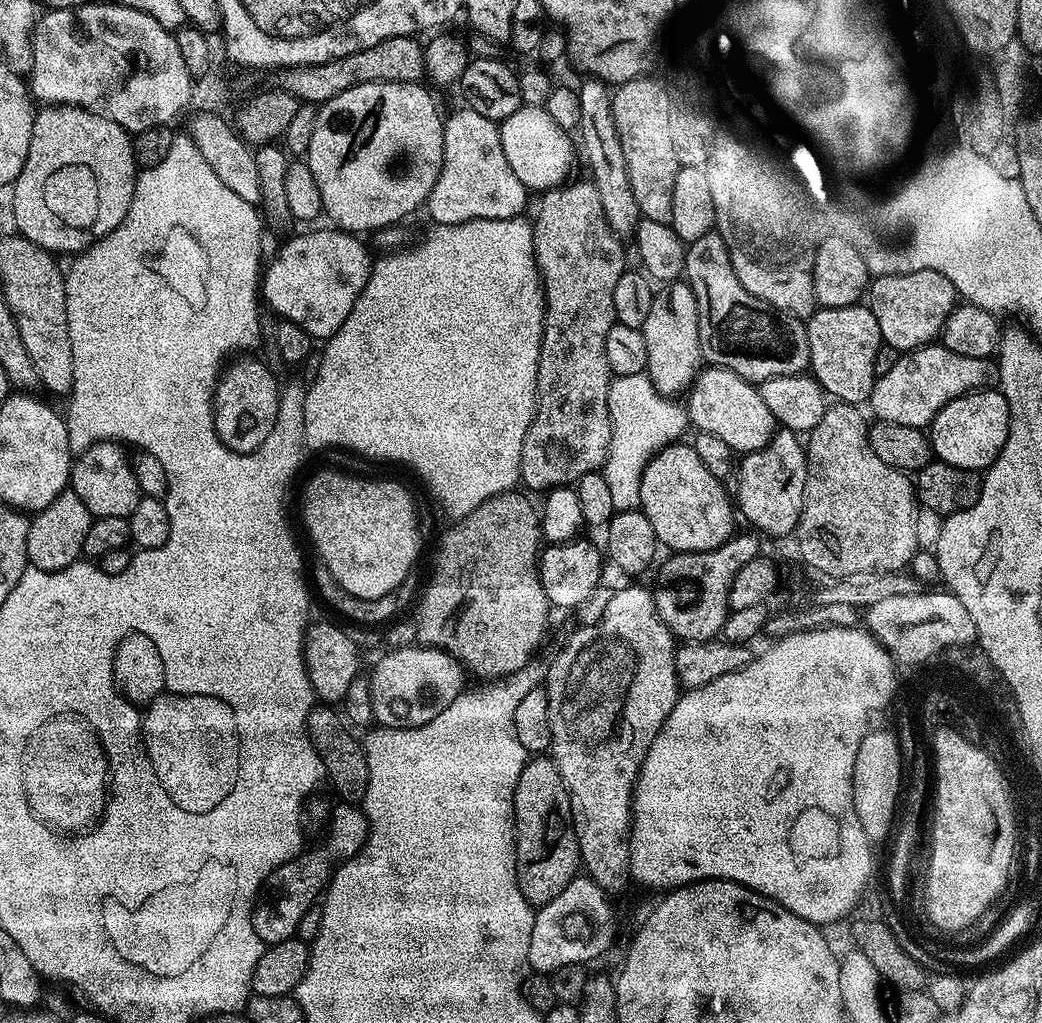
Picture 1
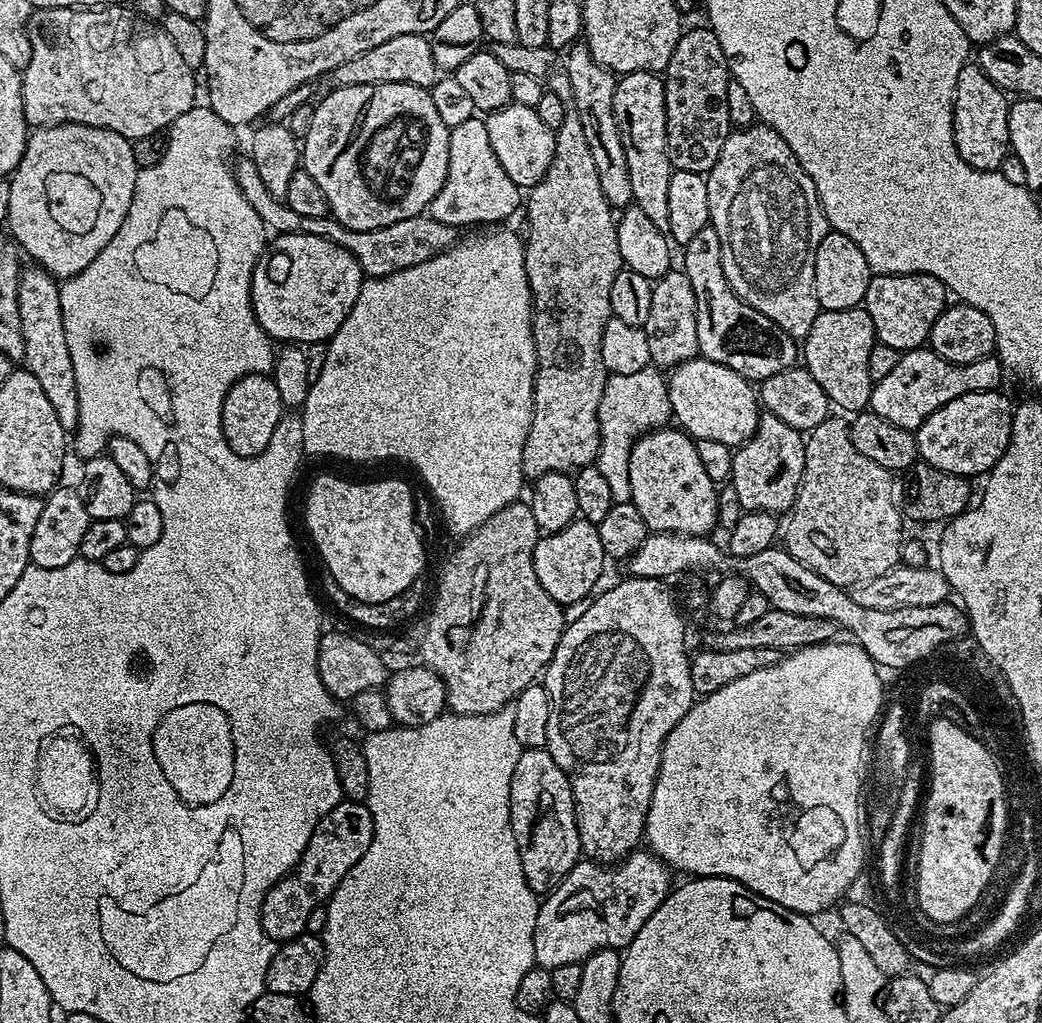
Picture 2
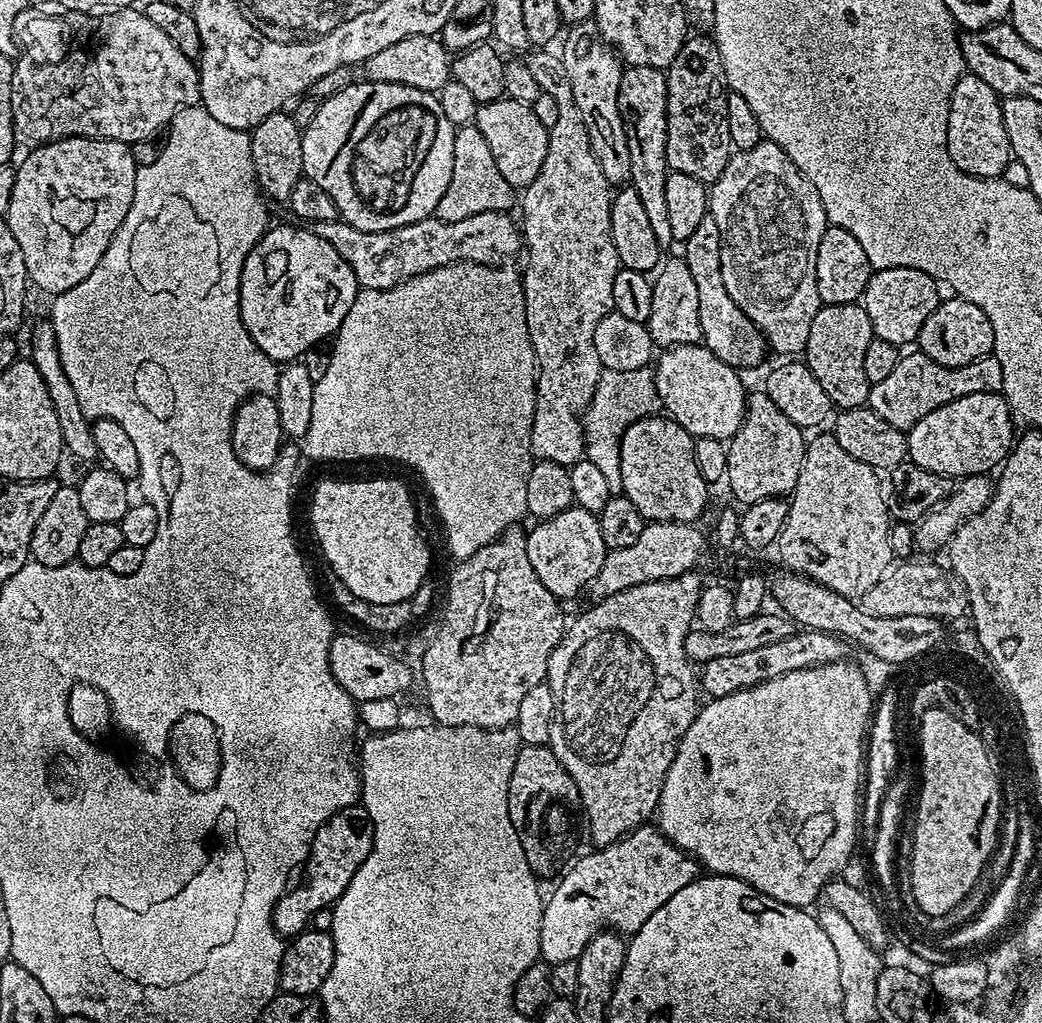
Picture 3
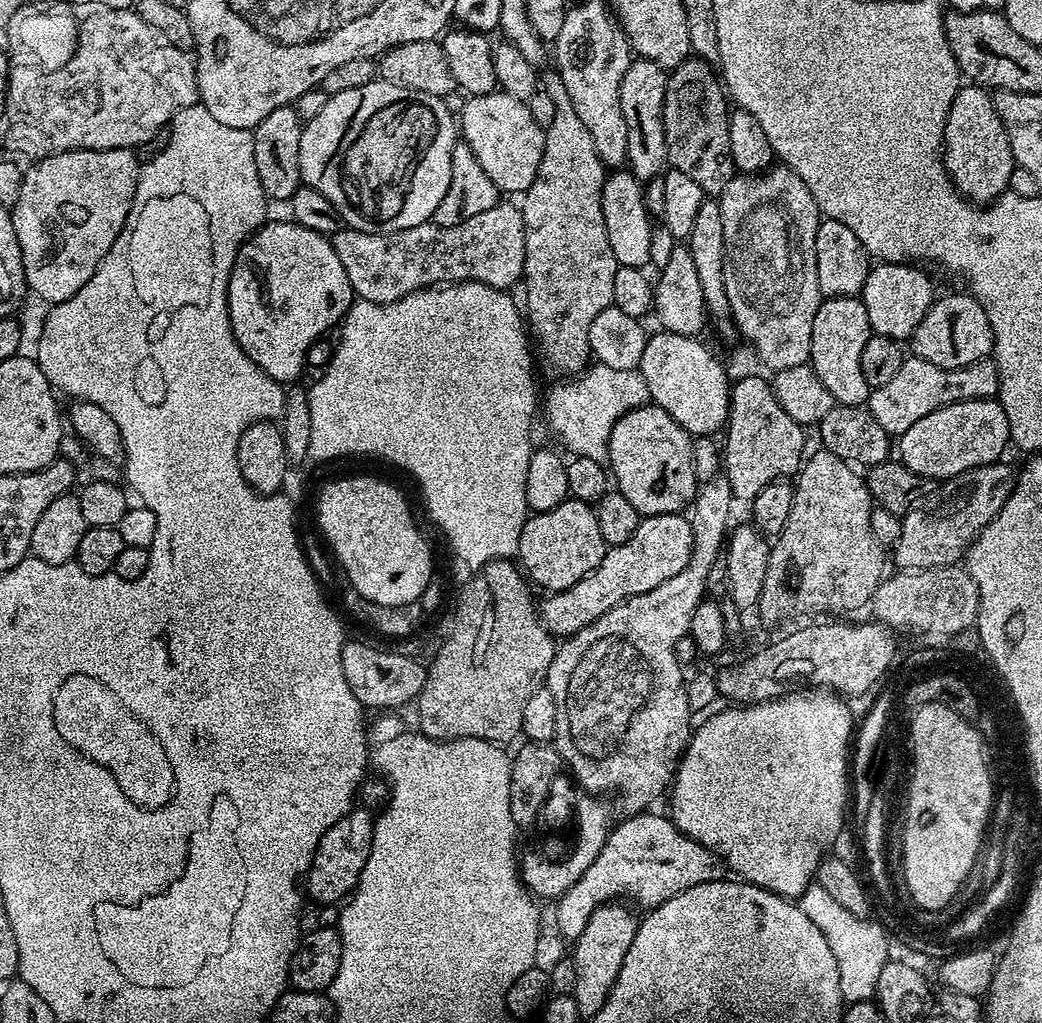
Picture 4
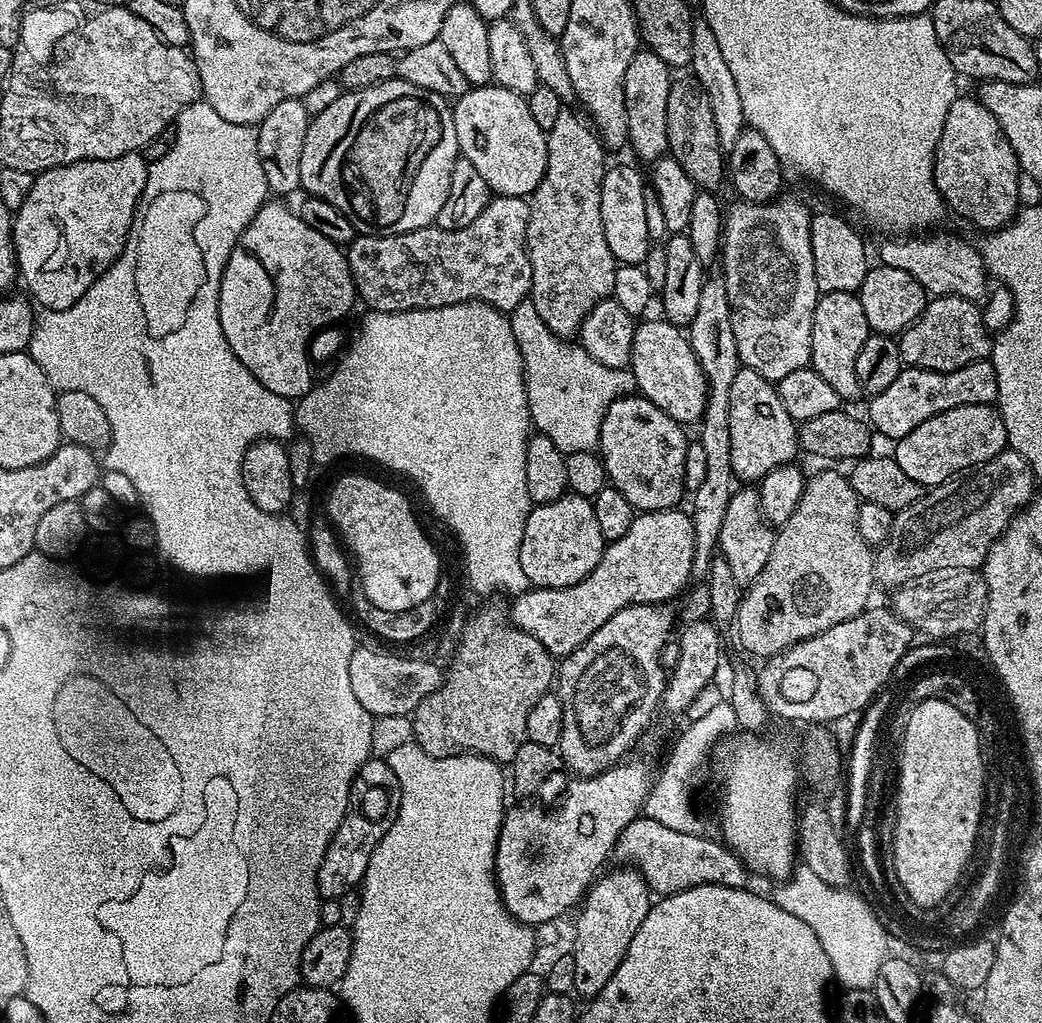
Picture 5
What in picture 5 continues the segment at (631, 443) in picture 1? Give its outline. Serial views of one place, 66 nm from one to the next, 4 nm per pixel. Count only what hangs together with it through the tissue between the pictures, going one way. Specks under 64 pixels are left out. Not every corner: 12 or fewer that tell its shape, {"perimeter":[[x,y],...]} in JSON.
{"perimeter":[[531,298],[510,314],[530,424],[562,453],[596,452],[636,392],[628,368],[562,342]]}

